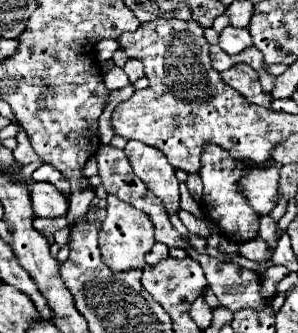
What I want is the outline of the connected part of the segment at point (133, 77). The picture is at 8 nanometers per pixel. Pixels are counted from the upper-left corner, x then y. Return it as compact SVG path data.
M128 60L128 62L126 62L126 66L124 66L124 72L128 74L130 82L134 84L138 78L142 78L142 76L144 76L144 66L142 66L138 60Z

